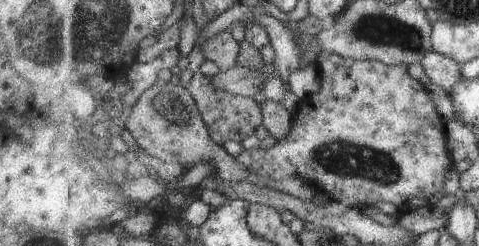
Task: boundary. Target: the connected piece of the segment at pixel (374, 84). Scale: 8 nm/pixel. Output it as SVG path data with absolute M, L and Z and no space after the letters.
M329 50L321 53L319 65L324 79L323 87L318 94L310 96L306 104L301 104L297 121L295 121L289 137L286 140L279 141L275 147L269 149L259 147L253 150L244 150L237 159L248 168L258 171L264 176L276 177L278 180L291 176L303 176L311 181L321 193L329 195L332 201L345 202L348 206L353 206L354 208L367 208L369 205L375 206L376 203L385 201L394 203L403 213L408 213L422 207L433 208L439 205L439 201L446 195L445 179L447 179L447 173L451 169L451 164L455 162L448 146L447 121L437 111L437 107L433 103L433 95L431 95L427 87L411 77L409 66L406 64L392 66L379 60L354 60Z

